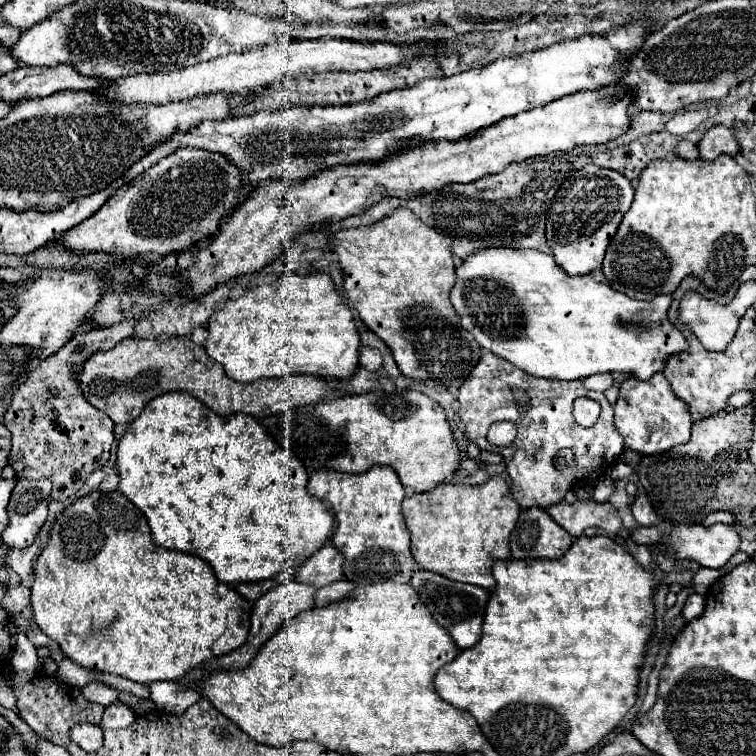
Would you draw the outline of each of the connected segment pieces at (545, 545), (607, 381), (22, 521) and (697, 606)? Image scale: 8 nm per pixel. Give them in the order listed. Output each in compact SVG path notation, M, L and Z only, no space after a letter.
M539 507L523 509L511 533L513 559L559 559L571 547L573 537Z
M591 375L587 377L585 381L585 387L591 389L591 391L607 391L611 385L613 385L613 377L611 375Z
M17 479L9 501L9 525L1 539L13 549L29 547L47 519L47 501L51 493L49 479Z
M699 593L689 595L689 599L683 605L683 617L685 617L685 621L691 621L691 619L699 617L703 613L703 609L705 609L705 597L699 595Z

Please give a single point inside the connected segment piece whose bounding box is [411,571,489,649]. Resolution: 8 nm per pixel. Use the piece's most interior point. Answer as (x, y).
(460, 608)

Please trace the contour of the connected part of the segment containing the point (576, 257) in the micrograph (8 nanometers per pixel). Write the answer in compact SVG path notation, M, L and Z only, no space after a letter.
M585 165L581 171L569 175L563 187L555 193L547 211L547 243L553 249L553 257L559 267L571 277L587 275L601 267L607 245L615 235L623 215L633 203L631 183L617 171L597 165Z

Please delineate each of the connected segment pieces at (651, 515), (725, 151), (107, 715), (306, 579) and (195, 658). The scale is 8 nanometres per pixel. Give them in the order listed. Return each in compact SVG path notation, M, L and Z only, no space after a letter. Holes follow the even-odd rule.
M639 495L639 497L635 499L635 503L631 505L631 509L633 509L633 515L635 515L635 519L637 519L639 525L651 527L651 525L657 523L657 515L655 515L655 511L653 511L653 507L651 507L651 503L647 501L645 495Z
M723 125L711 127L697 147L699 147L701 159L705 159L705 161L715 161L719 155L735 157L739 153L739 143L737 143L733 131Z
M115 703L107 707L103 713L103 727L107 729L123 729L131 725L133 721L135 721L135 713L123 703Z
M325 545L297 567L295 581L313 587L323 587L337 581L341 575L343 575L343 555L339 555L339 551L335 551L333 545Z
M95 491L87 497L81 497L73 505L69 505L57 517L57 521L51 529L49 543L41 551L33 573L35 573L35 581L31 585L31 605L35 609L35 617L33 617L35 623L41 627L41 631L47 637L51 637L61 647L61 651L71 661L75 661L77 665L81 665L85 669L121 675L121 677L127 677L131 681L145 683L145 685L153 683L153 681L177 681L179 677L183 677L187 671L199 667L201 663L239 649L247 641L247 635L249 635L253 605L245 597L241 597L235 589L231 589L229 585L219 583L219 579L215 579L215 573L211 571L211 567L205 561L201 561L197 555L189 555L189 553L181 553L181 551L169 551L169 549L155 545L151 539L145 515L131 501L127 501L119 491L111 491L111 493ZM105 615L117 615L117 617L111 623L105 623Z

